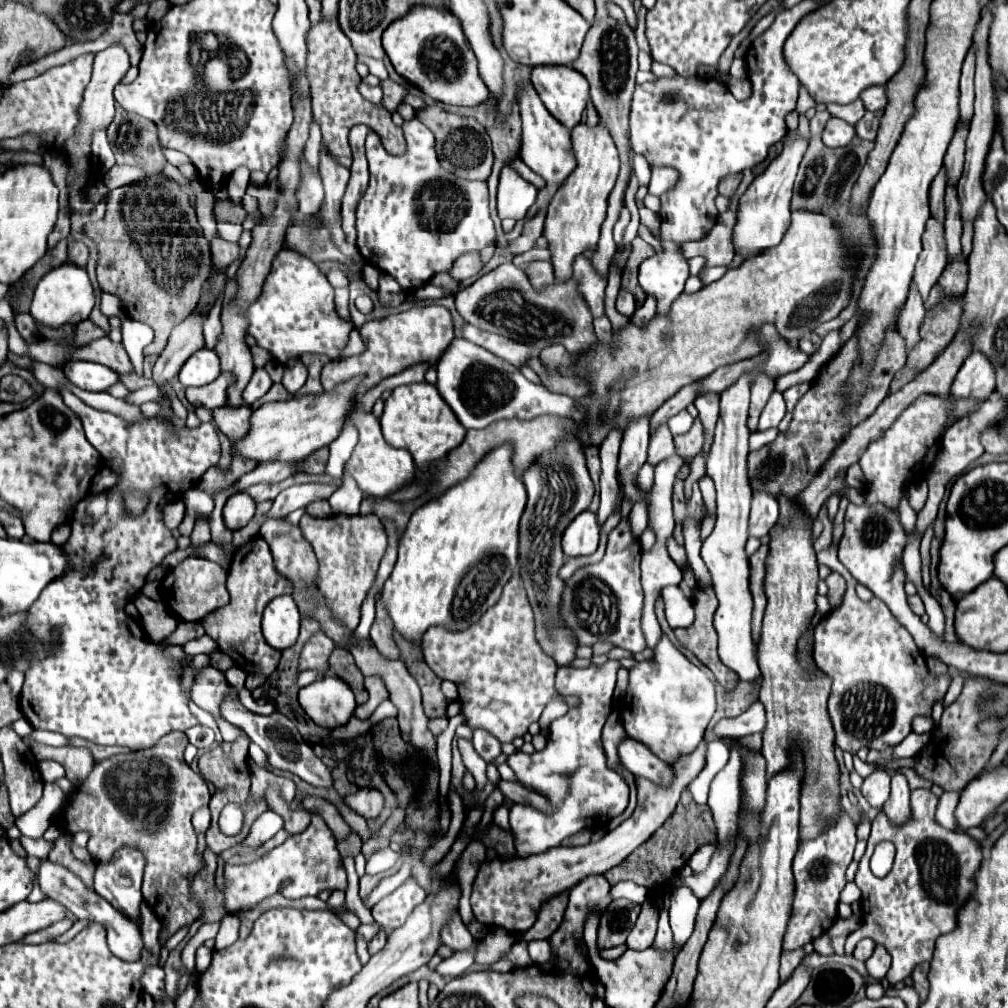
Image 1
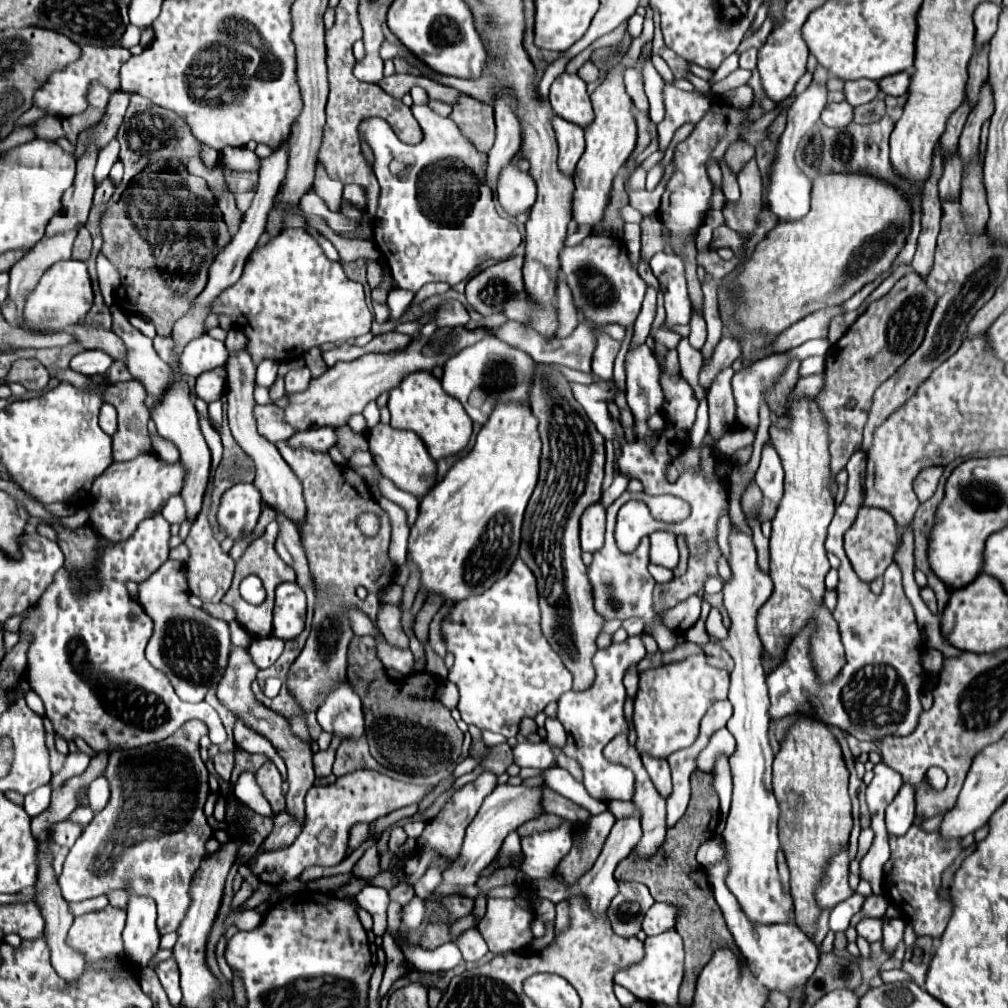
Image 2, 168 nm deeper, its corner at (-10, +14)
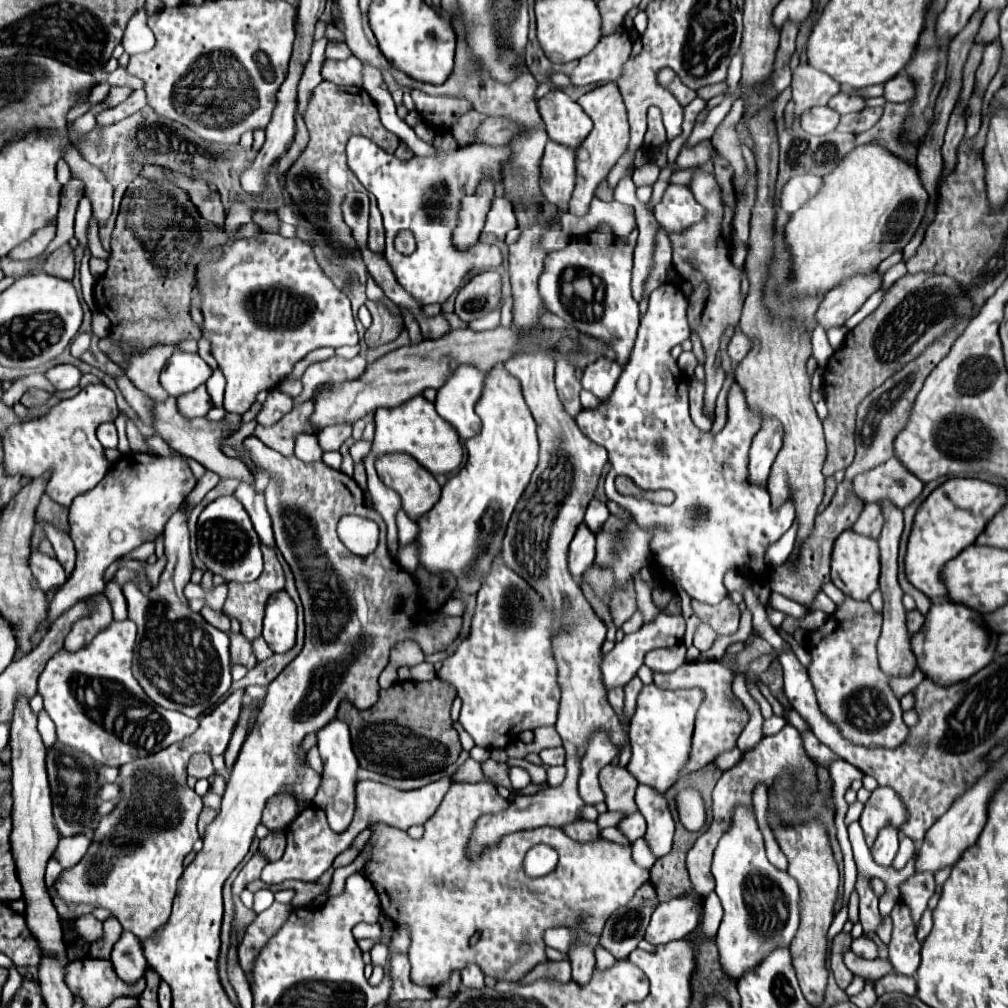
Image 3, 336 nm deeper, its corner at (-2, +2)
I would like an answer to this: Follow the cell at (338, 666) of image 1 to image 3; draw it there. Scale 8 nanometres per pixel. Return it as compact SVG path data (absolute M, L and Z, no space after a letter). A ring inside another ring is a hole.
M439 678L433 682L397 682L389 690L381 690L379 702L369 710L357 710L343 702L337 718L349 726L353 752L361 768L391 778L417 778L445 770L461 754L459 734L449 714L455 696L455 688Z

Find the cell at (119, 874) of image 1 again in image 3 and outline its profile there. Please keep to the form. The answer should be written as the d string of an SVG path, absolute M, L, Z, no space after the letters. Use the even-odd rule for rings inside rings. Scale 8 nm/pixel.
M123 932L119 942L113 946L111 962L113 962L117 976L123 982L135 984L137 980L141 980L145 974L147 962L143 958L139 938L135 938L135 934L131 934L131 932Z

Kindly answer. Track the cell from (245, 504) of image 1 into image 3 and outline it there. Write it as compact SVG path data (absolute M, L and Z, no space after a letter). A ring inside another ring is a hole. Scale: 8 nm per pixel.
M221 496L207 504L197 520L197 556L205 568L229 582L253 582L263 570L261 542L241 502L233 496Z

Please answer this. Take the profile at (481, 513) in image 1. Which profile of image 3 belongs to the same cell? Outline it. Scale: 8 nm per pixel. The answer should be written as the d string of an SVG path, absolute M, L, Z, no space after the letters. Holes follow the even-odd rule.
M497 364L489 370L475 412L483 422L481 434L465 440L467 462L447 480L439 502L419 518L419 562L431 572L451 572L459 588L475 594L501 550L507 522L537 466L535 420L523 400L519 382Z

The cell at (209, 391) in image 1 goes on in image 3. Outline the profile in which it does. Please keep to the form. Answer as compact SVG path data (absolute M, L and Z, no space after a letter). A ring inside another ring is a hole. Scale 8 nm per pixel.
M199 386L199 390L193 390L191 394L183 394L183 398L177 398L177 406L185 418L199 418L213 408L213 402L205 386Z

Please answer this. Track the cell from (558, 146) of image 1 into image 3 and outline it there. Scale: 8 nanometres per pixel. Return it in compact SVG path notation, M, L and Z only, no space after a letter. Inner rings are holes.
M547 142L541 158L539 188L557 212L565 214L569 210L569 198L575 188L575 150Z

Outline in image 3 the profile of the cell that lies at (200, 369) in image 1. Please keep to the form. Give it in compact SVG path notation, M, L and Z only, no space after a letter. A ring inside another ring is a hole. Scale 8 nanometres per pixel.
M175 350L159 376L159 384L165 388L169 396L177 398L205 384L209 376L211 368L205 364L205 360L199 358L199 354Z

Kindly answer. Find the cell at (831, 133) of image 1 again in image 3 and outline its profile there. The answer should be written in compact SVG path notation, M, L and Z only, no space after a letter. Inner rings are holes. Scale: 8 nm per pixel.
M815 106L811 110L805 110L799 116L799 122L801 122L801 128L805 132L821 136L821 134L833 132L837 128L839 114L835 110L831 110L829 106Z

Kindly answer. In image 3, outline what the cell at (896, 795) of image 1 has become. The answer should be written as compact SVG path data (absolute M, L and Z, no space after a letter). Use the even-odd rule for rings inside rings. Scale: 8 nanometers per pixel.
M891 826L883 828L875 840L875 844L871 846L871 856L877 864L881 866L891 866L893 858L897 854L899 848L899 832Z

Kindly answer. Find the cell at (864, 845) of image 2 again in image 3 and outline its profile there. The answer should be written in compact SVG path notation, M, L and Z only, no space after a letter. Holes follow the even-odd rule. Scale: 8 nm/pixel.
M853 891L849 898L848 904L848 919L853 922L853 924L857 924L859 921L859 896L856 891Z

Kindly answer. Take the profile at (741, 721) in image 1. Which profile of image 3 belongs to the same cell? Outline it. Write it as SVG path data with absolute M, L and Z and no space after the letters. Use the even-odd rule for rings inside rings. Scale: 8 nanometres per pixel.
M847 598L819 630L809 632L809 652L813 656L809 676L819 706L827 718L841 728L845 738L863 746L899 746L909 734L901 718L903 710L899 700L887 686L889 676L879 670L877 662L881 620L881 614L877 614L869 602Z

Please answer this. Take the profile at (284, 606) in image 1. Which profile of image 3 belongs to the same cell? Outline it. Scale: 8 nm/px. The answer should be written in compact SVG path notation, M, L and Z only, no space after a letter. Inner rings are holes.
M279 590L267 600L263 638L273 652L287 652L295 646L295 632L297 606L285 590Z

